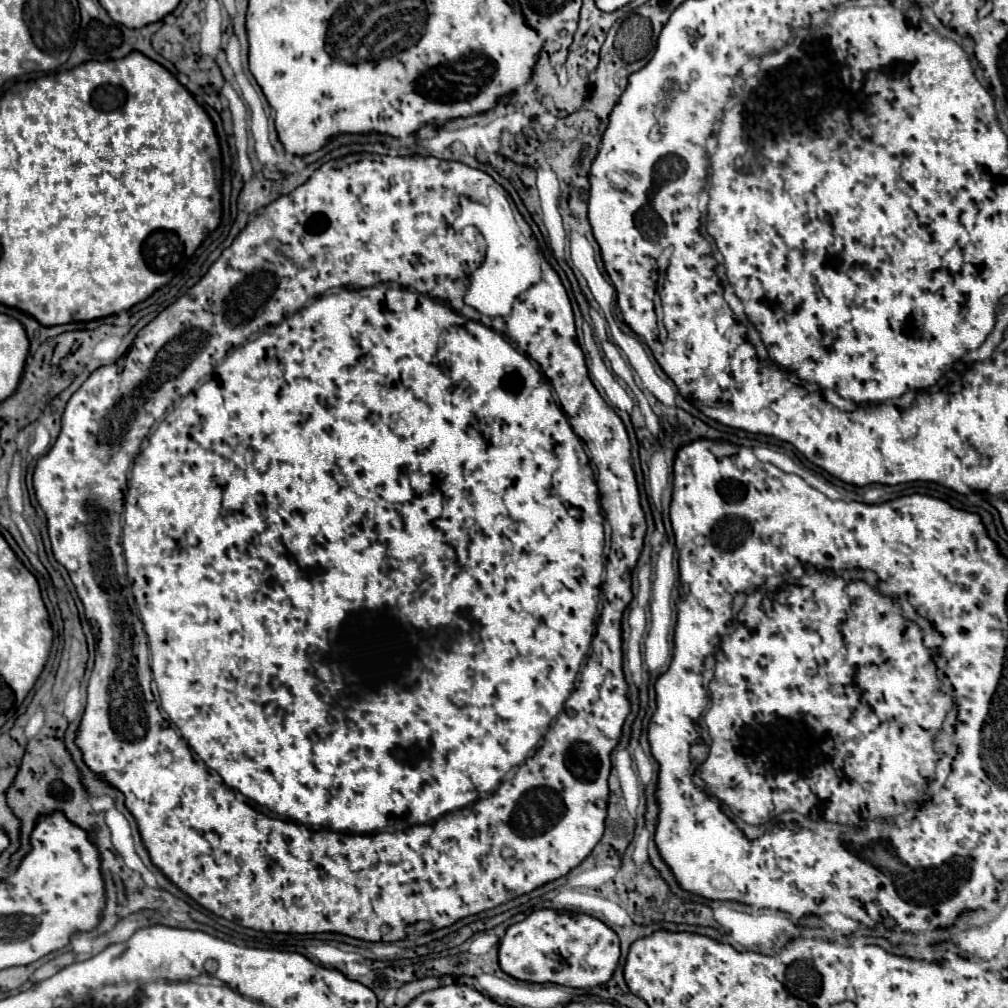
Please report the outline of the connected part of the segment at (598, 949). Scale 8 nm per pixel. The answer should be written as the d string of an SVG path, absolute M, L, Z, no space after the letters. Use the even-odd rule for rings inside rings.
M540 909L524 921L506 929L500 941L500 969L518 981L558 983L568 987L598 987L606 983L618 967L618 935L602 921L584 913L560 913Z

